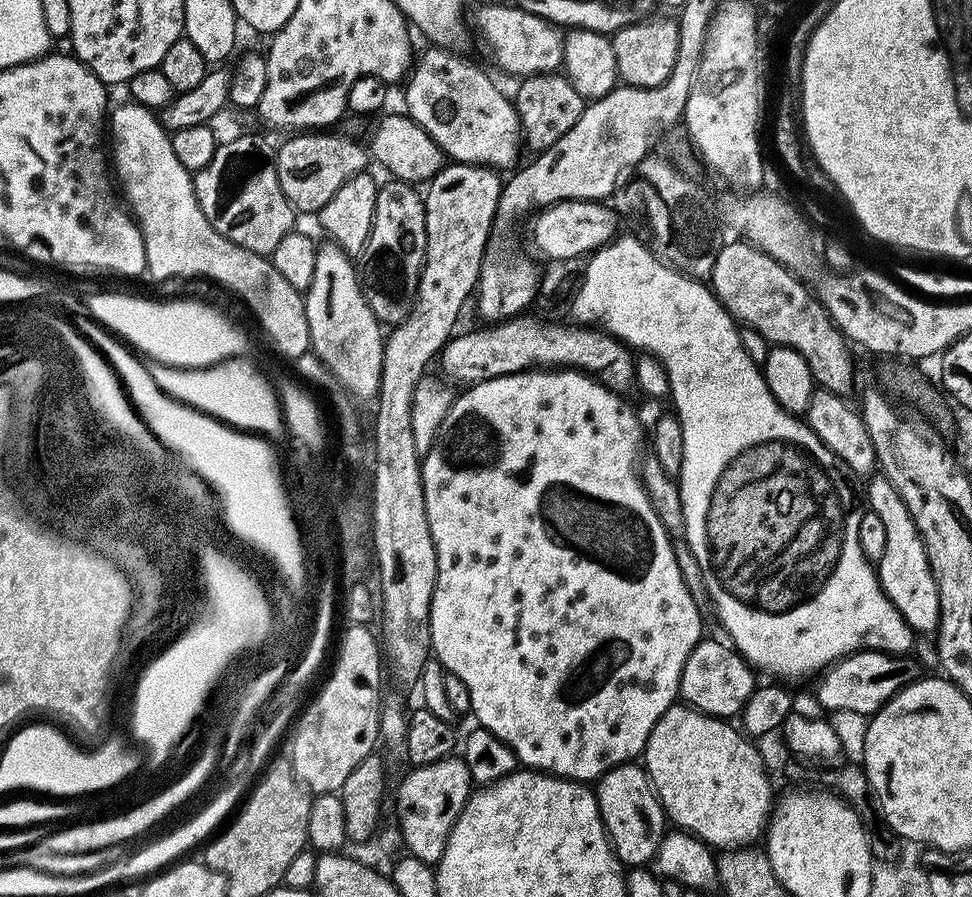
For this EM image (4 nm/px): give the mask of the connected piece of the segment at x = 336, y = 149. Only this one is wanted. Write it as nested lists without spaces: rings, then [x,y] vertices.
[[[308,130],[289,136],[292,137],[274,152],[274,163],[278,182],[282,182],[282,192],[297,213],[320,213],[346,182],[361,175],[368,167],[369,149],[348,136],[339,136],[336,130]]]

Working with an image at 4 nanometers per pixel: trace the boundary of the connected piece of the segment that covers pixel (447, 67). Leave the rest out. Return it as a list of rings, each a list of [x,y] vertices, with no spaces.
[[[432,46],[424,57],[415,61],[410,75],[407,77],[408,89],[404,92],[404,100],[408,103],[407,115],[428,137],[440,147],[449,161],[461,164],[487,165],[495,170],[511,169],[517,163],[522,149],[522,129],[520,115],[516,113],[515,103],[500,93],[500,88],[479,68],[460,56],[455,51]]]

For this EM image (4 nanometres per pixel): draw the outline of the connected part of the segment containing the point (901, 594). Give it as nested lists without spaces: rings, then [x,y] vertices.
[[[886,478],[879,479],[869,486],[866,504],[869,509],[877,512],[886,526],[886,550],[878,561],[880,587],[888,595],[888,601],[902,614],[913,633],[935,633],[940,626],[940,595],[936,579],[930,570],[928,549],[912,521],[910,510],[906,510],[894,486]]]

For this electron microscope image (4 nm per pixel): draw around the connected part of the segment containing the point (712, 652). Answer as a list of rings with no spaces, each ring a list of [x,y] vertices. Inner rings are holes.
[[[704,638],[696,644],[690,654],[690,658],[686,660],[683,674],[680,675],[680,696],[685,703],[696,708],[697,711],[704,712],[709,716],[732,718],[732,715],[739,715],[743,711],[745,703],[755,692],[756,682],[754,682],[754,675],[756,674],[752,666],[736,649],[729,643],[722,642]]]

